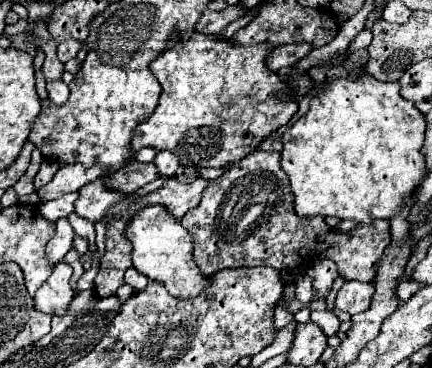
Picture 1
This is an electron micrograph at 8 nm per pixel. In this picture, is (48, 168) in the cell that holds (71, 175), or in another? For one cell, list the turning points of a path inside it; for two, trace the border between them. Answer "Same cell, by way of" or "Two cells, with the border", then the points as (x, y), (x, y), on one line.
Two cells, with the border (35, 190), (38, 190), (40, 186), (44, 186), (44, 184), (48, 184), (54, 178), (54, 174), (61, 168), (61, 165)

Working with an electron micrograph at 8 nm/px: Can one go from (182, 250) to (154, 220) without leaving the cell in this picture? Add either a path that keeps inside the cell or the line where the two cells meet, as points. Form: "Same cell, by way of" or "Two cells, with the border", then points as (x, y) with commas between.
Same cell, by way of (172, 239)

